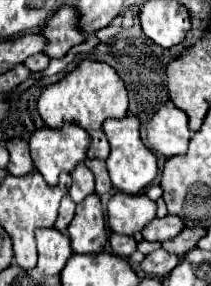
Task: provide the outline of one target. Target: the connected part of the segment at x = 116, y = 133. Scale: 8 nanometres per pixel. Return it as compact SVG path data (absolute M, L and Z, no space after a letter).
M126 116L122 120L106 120L102 130L110 142L110 156L106 160L108 172L110 172L110 180L114 184L114 188L126 192L126 194L140 194L144 192L152 180L156 178L158 166L156 166L156 154L150 152L142 138L140 138L140 120L136 116Z

